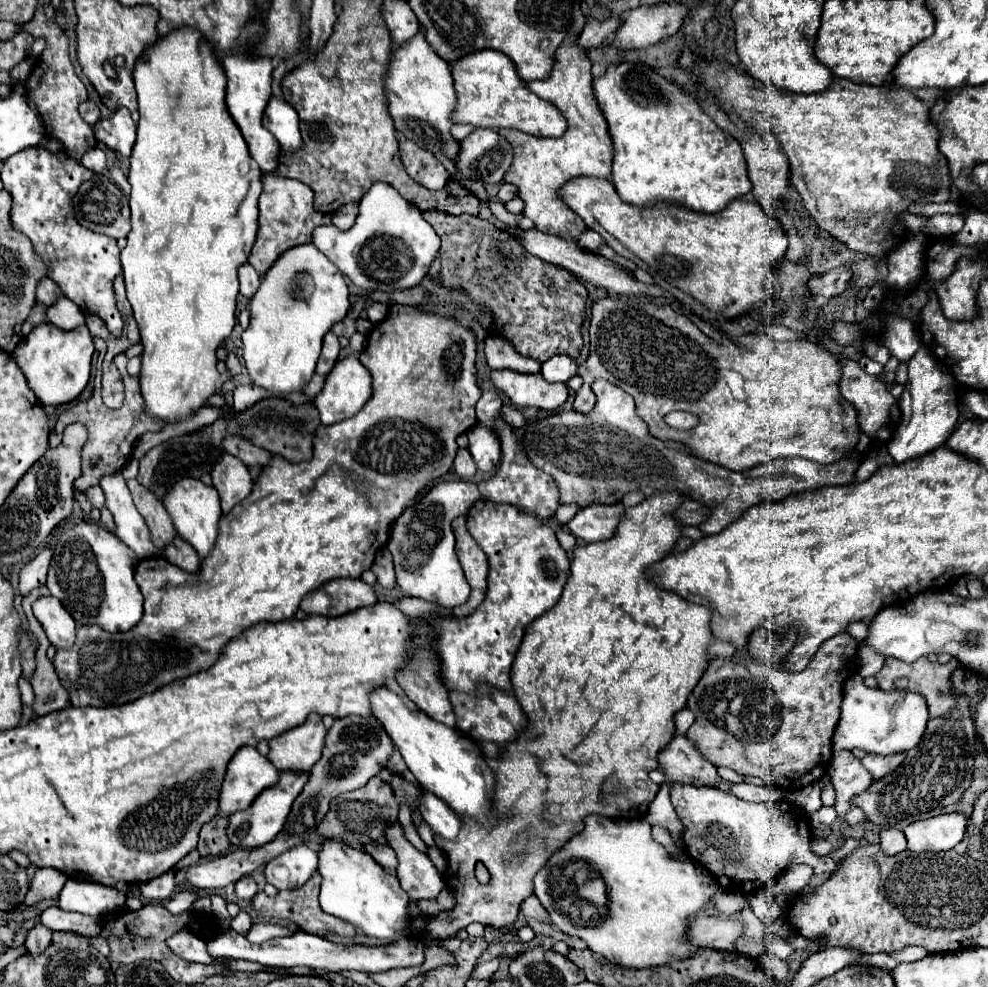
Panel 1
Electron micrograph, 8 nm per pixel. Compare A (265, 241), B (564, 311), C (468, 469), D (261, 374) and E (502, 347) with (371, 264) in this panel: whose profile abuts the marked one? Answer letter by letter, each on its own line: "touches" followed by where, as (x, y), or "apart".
A: touches (317, 227)
B: touches (400, 289)
C: apart
D: touches (331, 262)
E: apart

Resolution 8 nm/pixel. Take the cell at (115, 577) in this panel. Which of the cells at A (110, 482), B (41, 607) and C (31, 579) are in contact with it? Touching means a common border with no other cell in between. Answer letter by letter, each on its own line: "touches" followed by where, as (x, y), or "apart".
A: touches (126, 544)
B: touches (64, 607)
C: touches (49, 565)

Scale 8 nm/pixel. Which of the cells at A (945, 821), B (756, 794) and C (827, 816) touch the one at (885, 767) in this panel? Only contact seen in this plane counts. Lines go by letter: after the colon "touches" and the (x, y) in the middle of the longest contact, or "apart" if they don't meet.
A: apart
B: apart
C: apart

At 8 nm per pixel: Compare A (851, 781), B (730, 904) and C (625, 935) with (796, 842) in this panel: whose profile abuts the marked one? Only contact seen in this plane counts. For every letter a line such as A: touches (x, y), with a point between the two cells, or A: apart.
A: apart
B: touches (732, 892)
C: touches (706, 869)

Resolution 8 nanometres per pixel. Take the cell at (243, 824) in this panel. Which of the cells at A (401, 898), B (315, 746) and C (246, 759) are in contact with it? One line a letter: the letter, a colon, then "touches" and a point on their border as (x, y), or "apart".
A: apart
B: touches (295, 771)
C: touches (256, 796)

